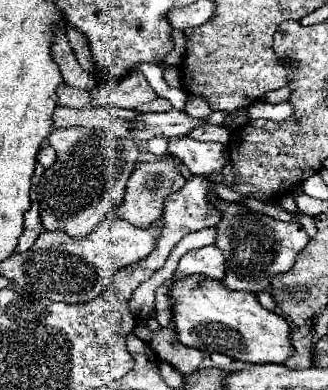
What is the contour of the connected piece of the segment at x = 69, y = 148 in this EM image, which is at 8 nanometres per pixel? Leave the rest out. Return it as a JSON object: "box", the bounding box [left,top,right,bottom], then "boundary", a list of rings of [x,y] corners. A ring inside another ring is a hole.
{"box":[36,127,138,237],"boundary":[[[88,127],[52,129],[48,141],[56,149],[56,161],[52,167],[48,167],[44,171],[44,175],[40,177],[40,183],[36,187],[36,199],[40,203],[42,225],[48,231],[66,231],[68,235],[82,237],[82,235],[90,233],[110,211],[114,211],[122,203],[126,181],[128,181],[130,173],[134,171],[136,159],[138,159],[138,155],[130,155],[134,141],[110,137],[102,129],[88,129]]]}

